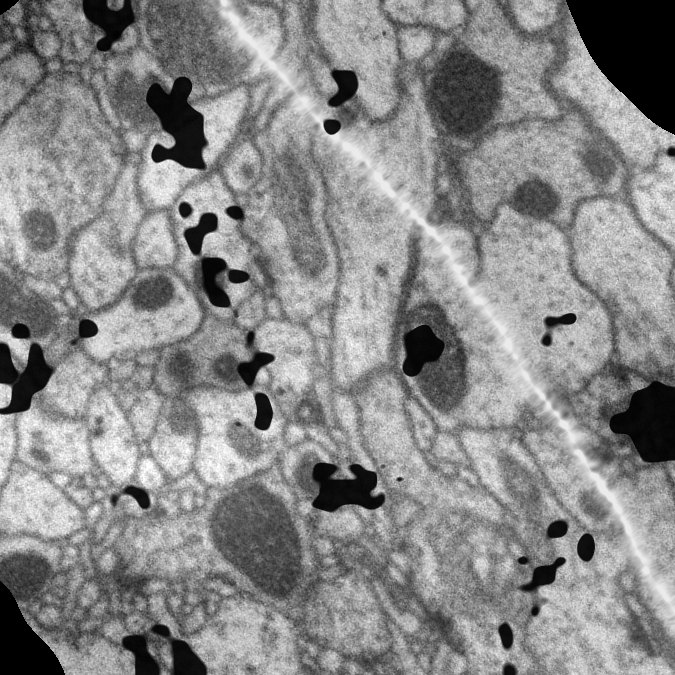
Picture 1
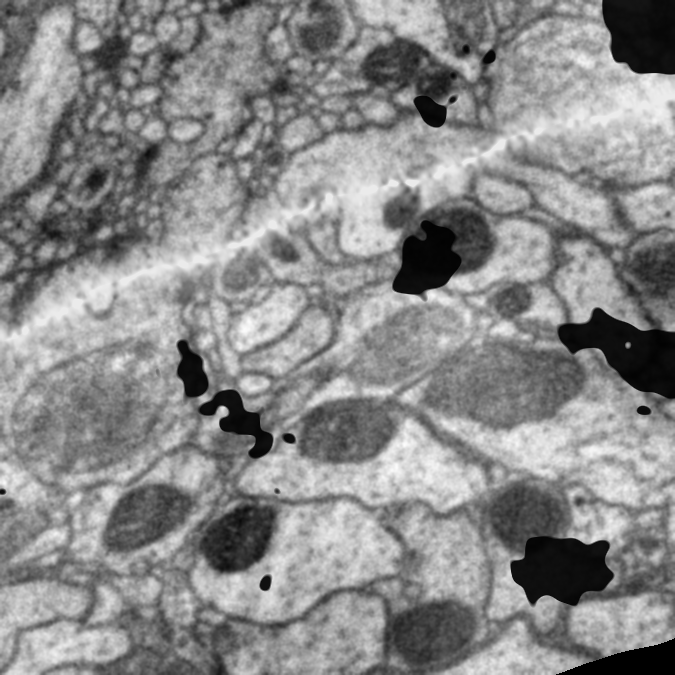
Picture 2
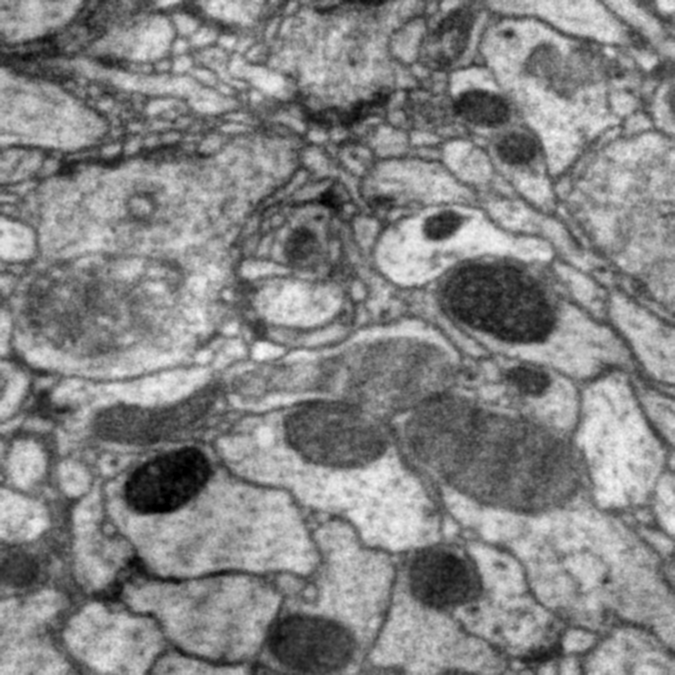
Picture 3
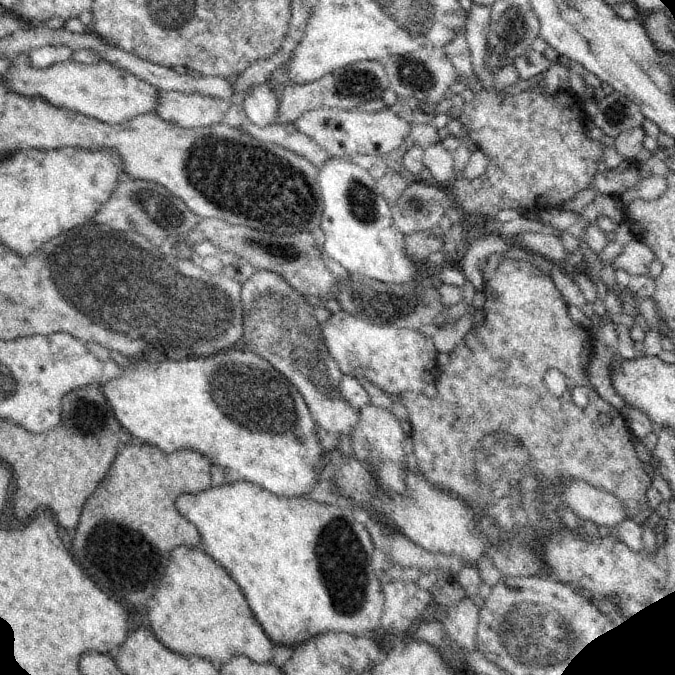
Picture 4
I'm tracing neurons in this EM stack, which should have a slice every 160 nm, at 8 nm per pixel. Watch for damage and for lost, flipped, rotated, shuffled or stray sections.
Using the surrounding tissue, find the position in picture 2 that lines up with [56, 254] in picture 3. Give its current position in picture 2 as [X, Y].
[37, 378]

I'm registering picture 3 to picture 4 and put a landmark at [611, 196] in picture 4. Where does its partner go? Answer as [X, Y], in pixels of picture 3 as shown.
[268, 37]

